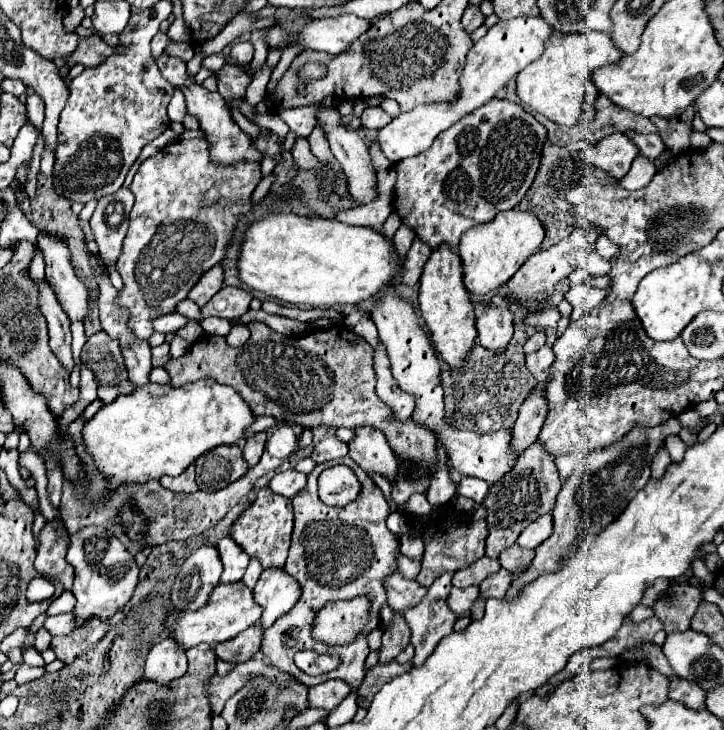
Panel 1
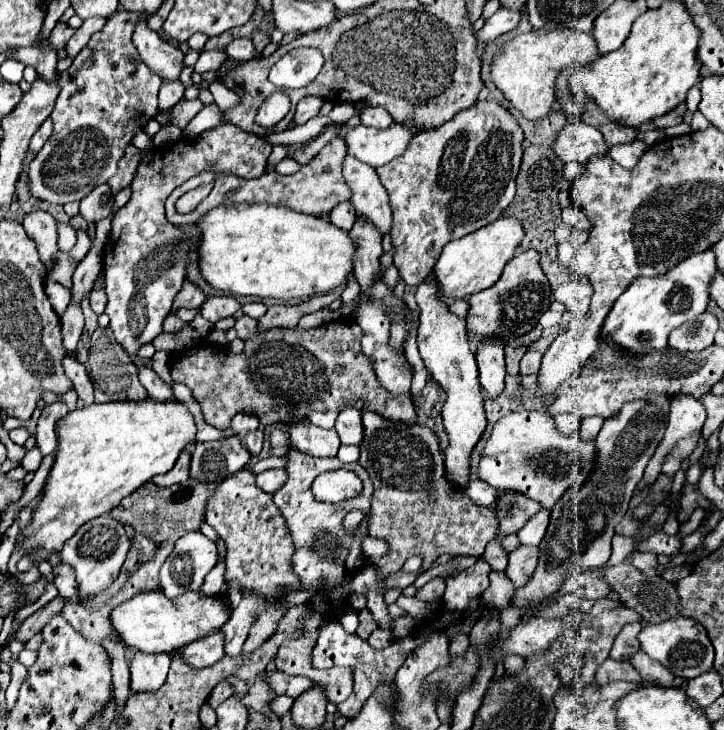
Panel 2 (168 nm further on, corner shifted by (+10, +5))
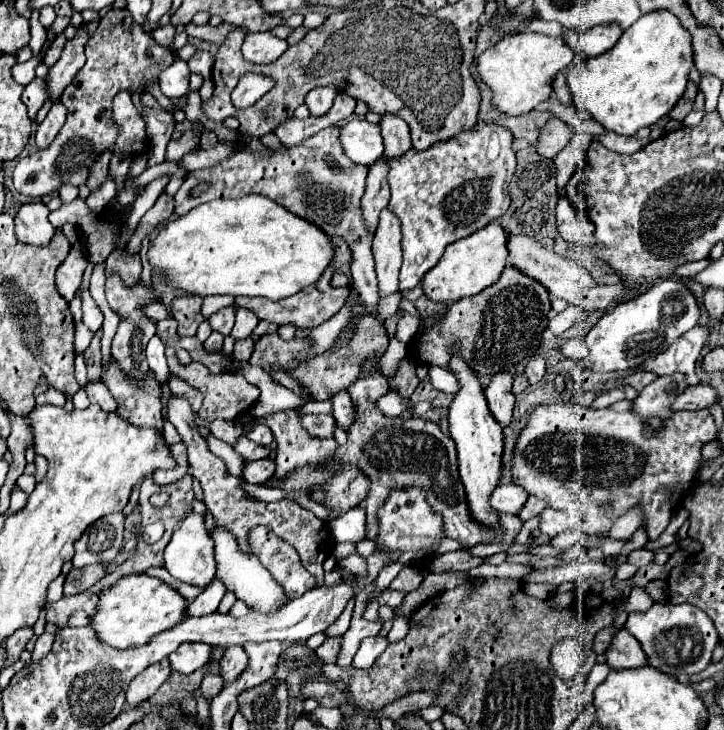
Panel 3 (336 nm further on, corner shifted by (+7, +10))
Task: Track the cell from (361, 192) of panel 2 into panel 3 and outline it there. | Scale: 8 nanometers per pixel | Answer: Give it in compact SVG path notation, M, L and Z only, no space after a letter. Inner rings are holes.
M383 208L373 238L373 258L375 258L375 272L379 280L381 298L399 290L399 280L397 280L401 266L399 242L401 242L401 222L389 208Z

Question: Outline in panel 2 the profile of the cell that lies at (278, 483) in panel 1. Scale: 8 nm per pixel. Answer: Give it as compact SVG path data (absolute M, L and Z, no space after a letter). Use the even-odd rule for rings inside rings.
M268 469L256 477L256 485L266 493L274 493L280 485L284 485L284 481L286 481L284 469Z

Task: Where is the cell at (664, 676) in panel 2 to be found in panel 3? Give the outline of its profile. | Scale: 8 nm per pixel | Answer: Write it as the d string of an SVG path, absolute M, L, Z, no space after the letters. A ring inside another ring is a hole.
M621 628L615 634L605 656L607 656L607 666L615 670L647 666L647 656L643 654L643 648L639 646L637 638L633 638L625 628Z

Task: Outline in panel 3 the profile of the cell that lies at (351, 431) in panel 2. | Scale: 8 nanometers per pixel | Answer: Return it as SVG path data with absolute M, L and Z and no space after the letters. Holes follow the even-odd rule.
M347 392L335 394L335 398L331 398L331 402L333 402L333 416L337 420L337 426L341 430L349 430L351 424L355 422L355 414L357 414L349 394Z

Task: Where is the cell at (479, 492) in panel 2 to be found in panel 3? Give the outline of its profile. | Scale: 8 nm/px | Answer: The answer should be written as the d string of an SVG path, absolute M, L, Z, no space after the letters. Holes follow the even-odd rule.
M499 484L493 492L491 492L491 506L497 512L509 512L509 514L519 514L523 502L527 500L527 494L523 488L515 486L515 484Z

